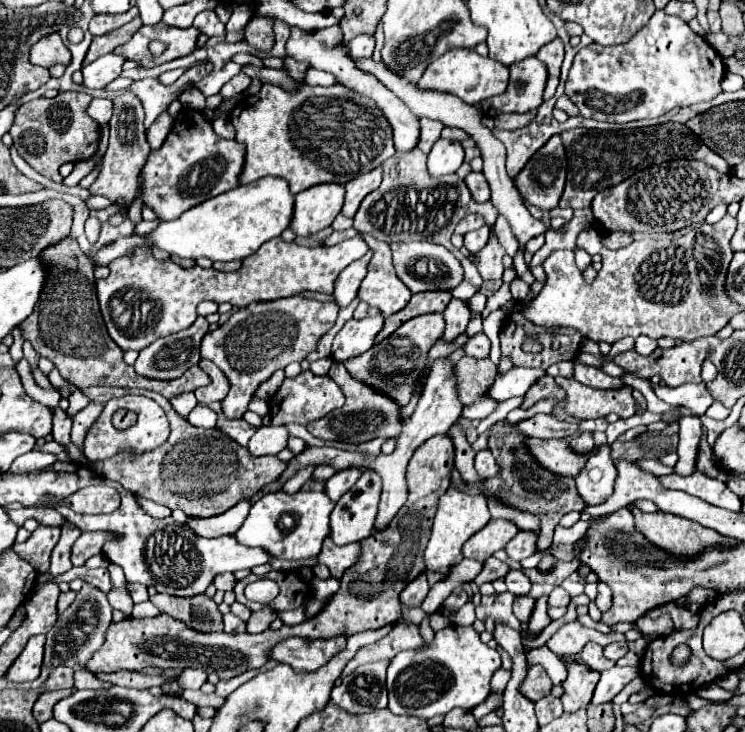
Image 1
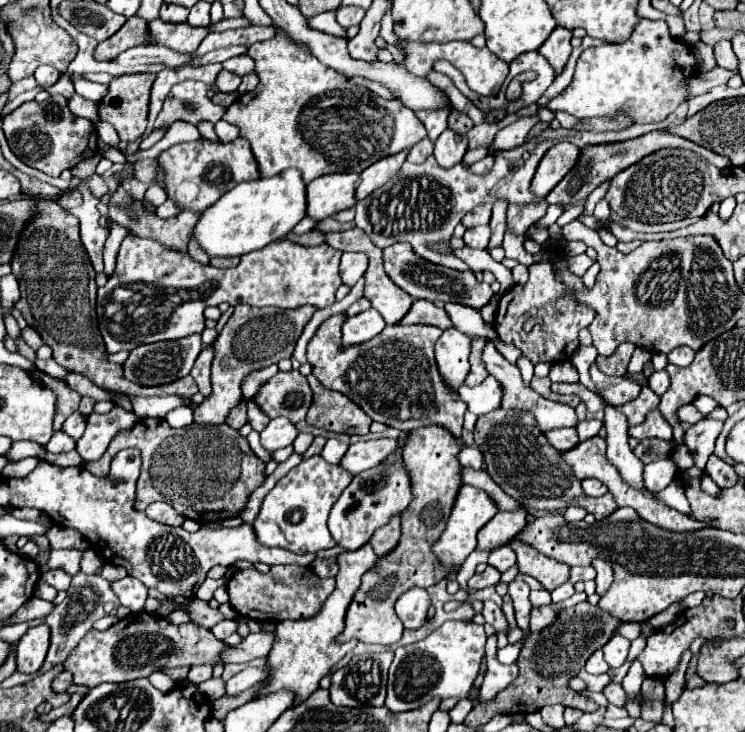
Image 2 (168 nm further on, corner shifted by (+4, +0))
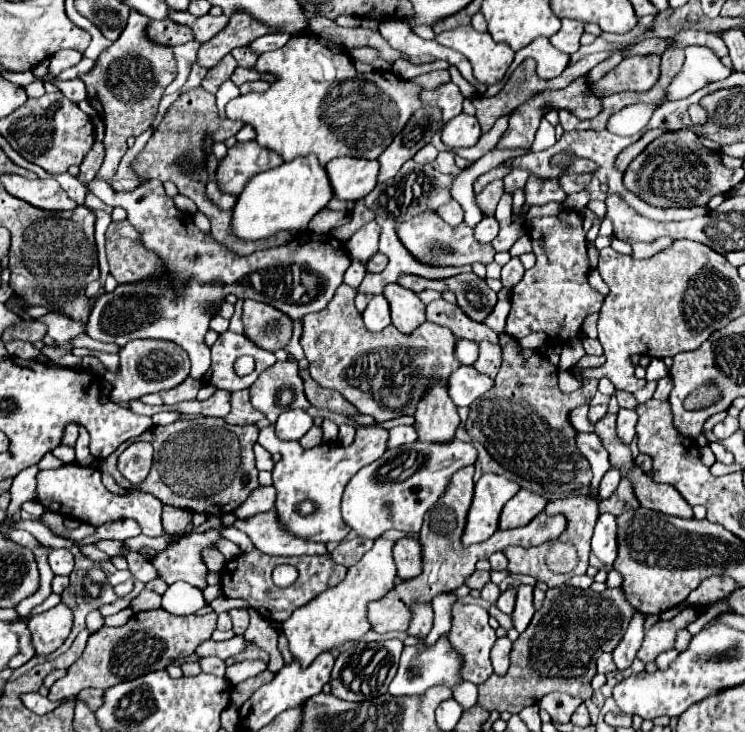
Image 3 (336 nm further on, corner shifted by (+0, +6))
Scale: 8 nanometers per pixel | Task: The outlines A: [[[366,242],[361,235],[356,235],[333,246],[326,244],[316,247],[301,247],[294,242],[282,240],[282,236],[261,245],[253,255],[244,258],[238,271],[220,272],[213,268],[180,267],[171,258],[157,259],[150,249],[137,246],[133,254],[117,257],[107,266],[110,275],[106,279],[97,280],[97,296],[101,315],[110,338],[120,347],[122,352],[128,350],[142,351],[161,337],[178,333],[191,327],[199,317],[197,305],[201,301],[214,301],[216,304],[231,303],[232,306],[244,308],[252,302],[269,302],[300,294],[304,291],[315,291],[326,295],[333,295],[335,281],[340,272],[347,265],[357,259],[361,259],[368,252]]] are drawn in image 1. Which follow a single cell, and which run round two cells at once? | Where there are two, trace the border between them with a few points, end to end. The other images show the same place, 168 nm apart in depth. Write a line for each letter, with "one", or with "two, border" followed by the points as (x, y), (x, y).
A: one

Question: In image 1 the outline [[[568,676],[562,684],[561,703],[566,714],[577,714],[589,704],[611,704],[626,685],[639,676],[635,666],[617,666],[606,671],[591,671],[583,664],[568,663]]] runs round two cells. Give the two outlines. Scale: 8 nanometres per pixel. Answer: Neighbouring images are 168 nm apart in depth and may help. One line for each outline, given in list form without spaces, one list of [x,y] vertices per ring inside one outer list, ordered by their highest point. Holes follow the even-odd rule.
[[[568,663],[568,676],[562,684],[563,695],[561,703],[566,714],[577,714],[578,711],[586,710],[601,677],[601,672],[591,671],[583,664]]]
[[[617,666],[601,672],[596,684],[591,704],[611,704],[612,699],[620,693],[626,685],[639,676],[639,668],[635,666]]]

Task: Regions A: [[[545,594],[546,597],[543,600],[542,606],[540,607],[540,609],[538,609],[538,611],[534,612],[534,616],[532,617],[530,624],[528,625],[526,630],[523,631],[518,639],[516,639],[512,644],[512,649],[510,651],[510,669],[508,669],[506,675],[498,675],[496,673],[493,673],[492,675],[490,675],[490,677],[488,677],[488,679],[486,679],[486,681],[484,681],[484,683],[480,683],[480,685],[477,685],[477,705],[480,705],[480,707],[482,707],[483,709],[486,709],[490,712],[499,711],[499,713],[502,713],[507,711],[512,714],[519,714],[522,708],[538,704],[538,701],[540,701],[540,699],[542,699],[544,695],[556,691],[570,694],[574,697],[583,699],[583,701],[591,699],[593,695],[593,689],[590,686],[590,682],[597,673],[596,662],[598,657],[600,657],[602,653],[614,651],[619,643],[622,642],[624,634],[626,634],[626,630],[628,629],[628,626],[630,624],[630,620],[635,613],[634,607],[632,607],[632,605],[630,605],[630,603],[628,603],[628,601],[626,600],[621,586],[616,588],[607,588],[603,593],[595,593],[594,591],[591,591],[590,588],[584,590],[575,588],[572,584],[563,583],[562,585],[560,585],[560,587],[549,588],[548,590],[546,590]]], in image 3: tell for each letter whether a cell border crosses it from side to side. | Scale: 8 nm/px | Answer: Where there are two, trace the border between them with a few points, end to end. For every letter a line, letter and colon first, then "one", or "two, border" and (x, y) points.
A: one

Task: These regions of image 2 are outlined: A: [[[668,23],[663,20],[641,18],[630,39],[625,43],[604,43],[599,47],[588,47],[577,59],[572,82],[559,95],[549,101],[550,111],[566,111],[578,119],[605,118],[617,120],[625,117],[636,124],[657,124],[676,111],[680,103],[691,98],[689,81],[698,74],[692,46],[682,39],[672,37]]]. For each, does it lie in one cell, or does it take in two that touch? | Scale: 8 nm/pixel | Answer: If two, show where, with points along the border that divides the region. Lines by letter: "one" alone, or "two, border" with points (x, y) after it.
A: one

